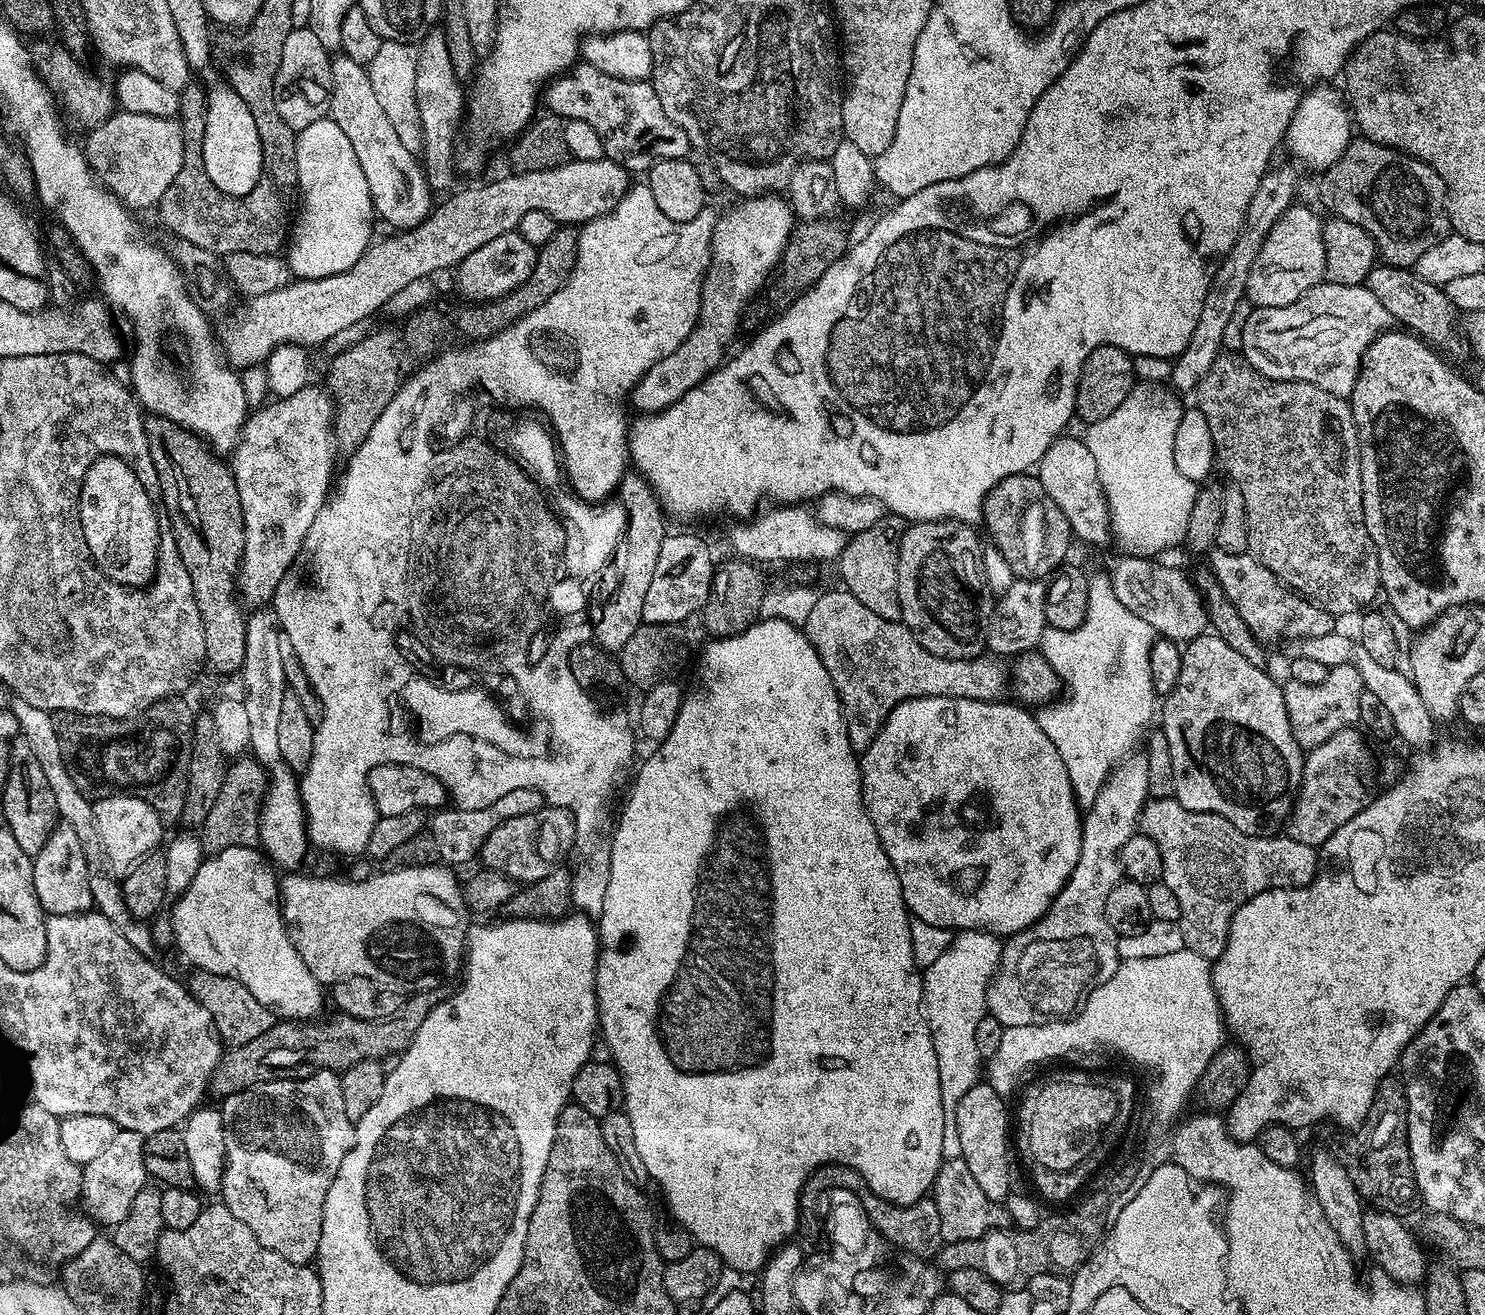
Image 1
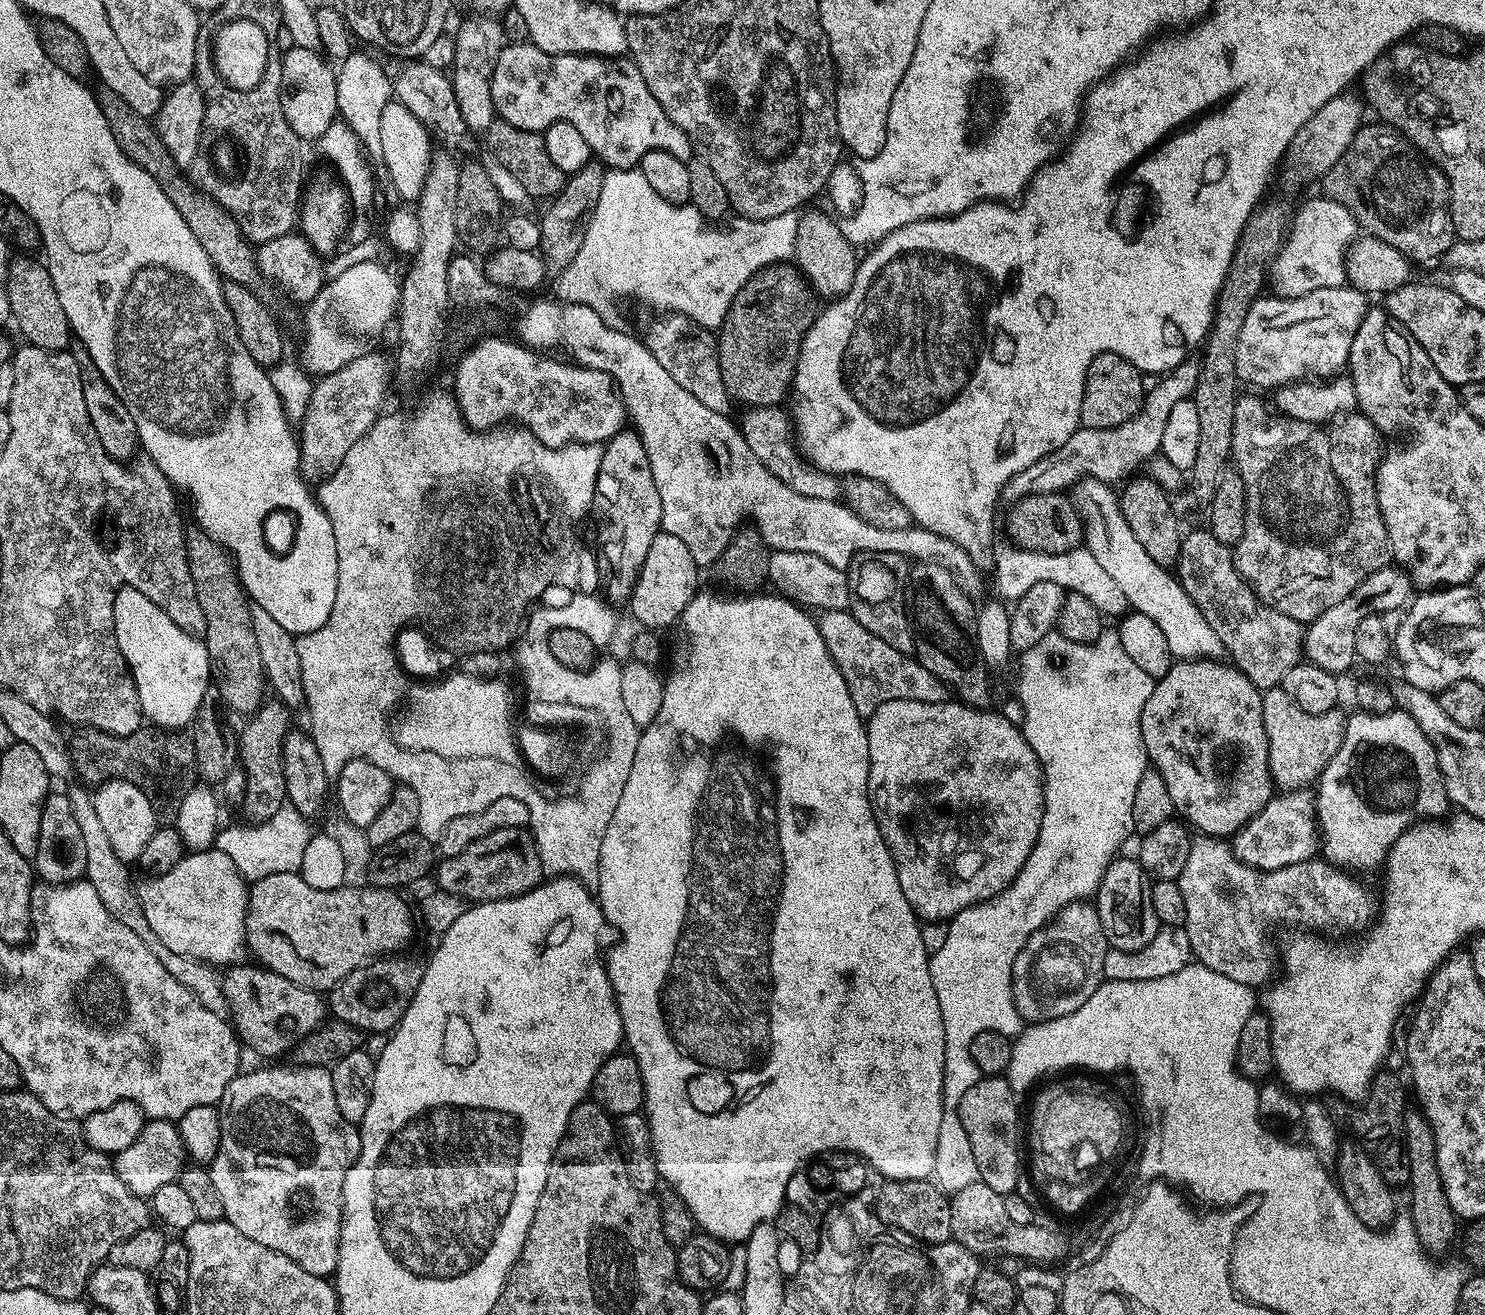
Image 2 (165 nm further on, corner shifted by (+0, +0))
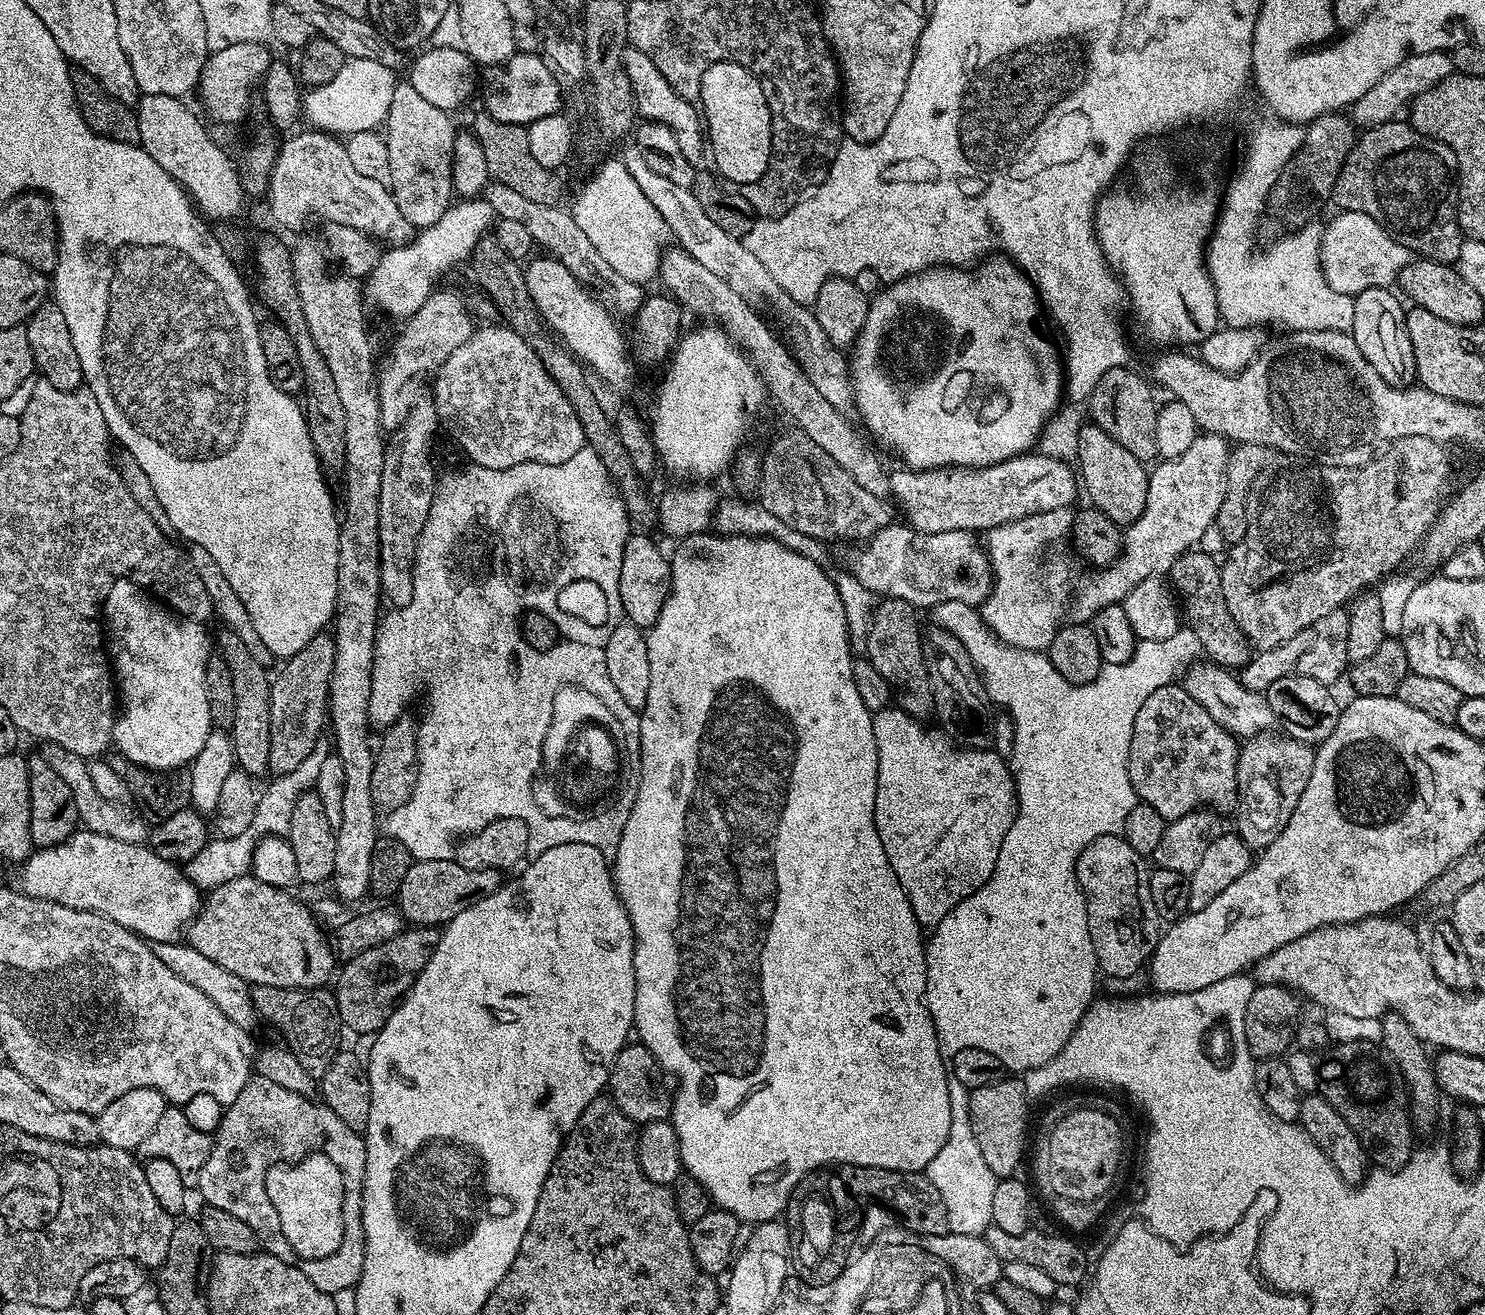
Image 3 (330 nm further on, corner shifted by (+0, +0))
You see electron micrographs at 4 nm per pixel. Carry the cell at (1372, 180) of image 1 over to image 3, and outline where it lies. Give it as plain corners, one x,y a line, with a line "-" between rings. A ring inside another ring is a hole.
1395,119
1359,133
1356,144
1334,182
1331,203
1336,203
1335,207
1345,212
1370,214
1374,222
1382,225
1399,244
1406,246
1417,257
1455,265
1458,250
1462,250
1466,239
1456,217
1456,207
1460,204
1456,152
1450,150
1450,146
1422,134
1411,123
1400,123
1399,119

